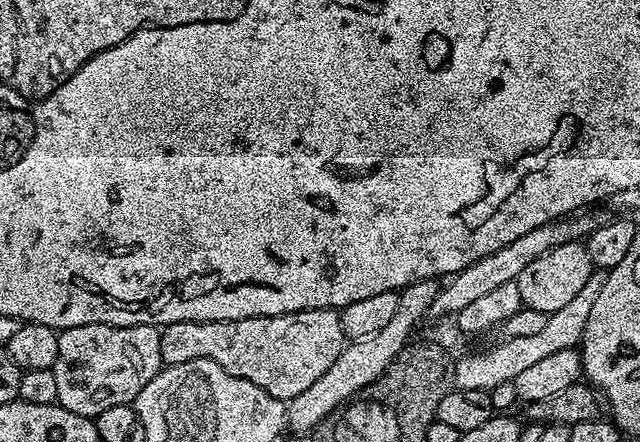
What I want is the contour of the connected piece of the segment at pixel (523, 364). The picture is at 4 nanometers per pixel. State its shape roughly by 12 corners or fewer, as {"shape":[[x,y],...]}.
{"shape":[[593,272],[578,296],[528,338],[461,356],[460,391],[488,392],[558,350],[577,348],[603,290]]}

